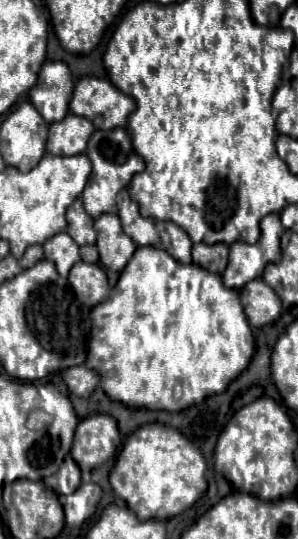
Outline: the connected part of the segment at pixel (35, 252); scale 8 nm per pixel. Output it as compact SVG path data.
M30 245L30 247L24 251L22 259L20 259L20 267L22 267L22 269L28 269L28 267L32 267L36 261L40 261L40 259L44 259L42 245Z

